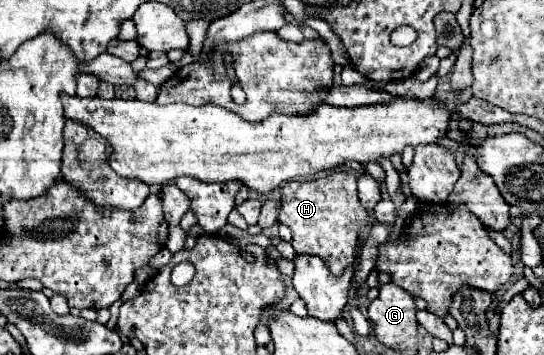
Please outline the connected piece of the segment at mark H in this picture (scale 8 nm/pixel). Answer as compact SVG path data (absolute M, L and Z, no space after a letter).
M334 170L318 180L288 182L282 186L282 210L280 222L292 230L292 246L298 254L314 254L324 260L335 276L341 276L345 268L356 260L356 248L360 234L372 228L368 210L360 204L356 192L356 174Z

